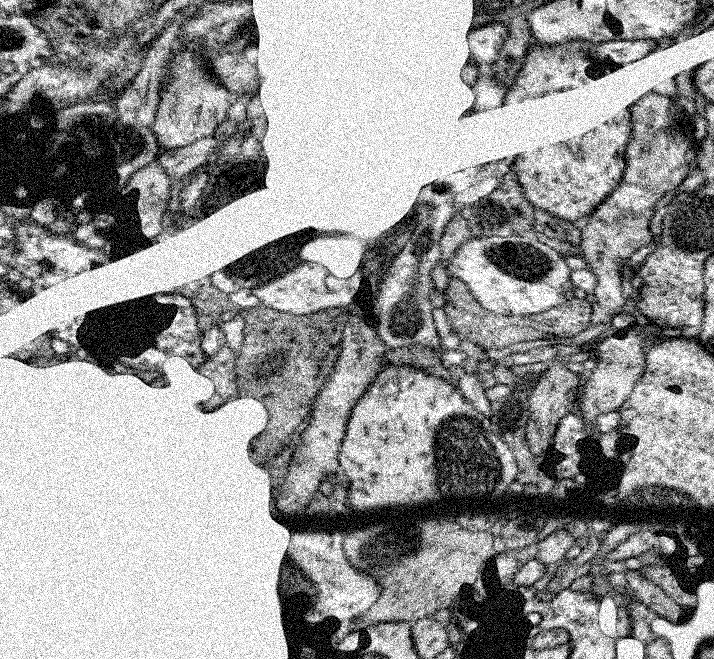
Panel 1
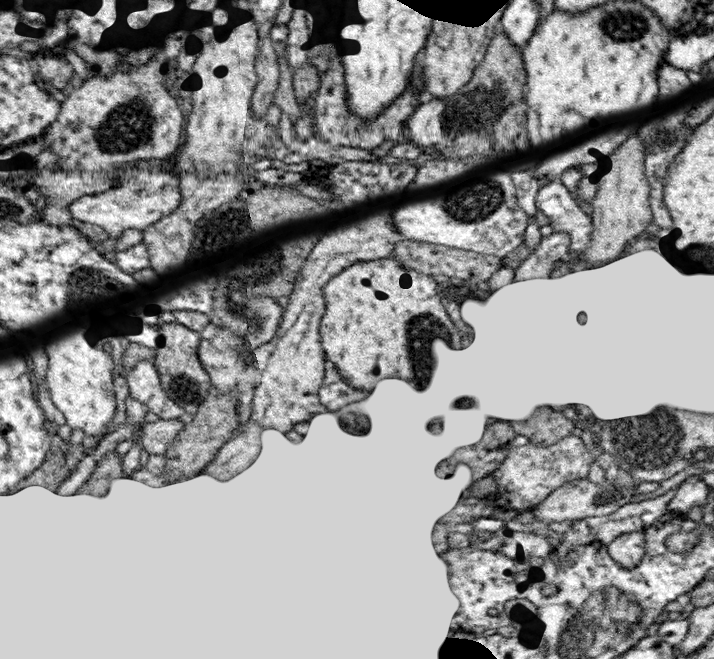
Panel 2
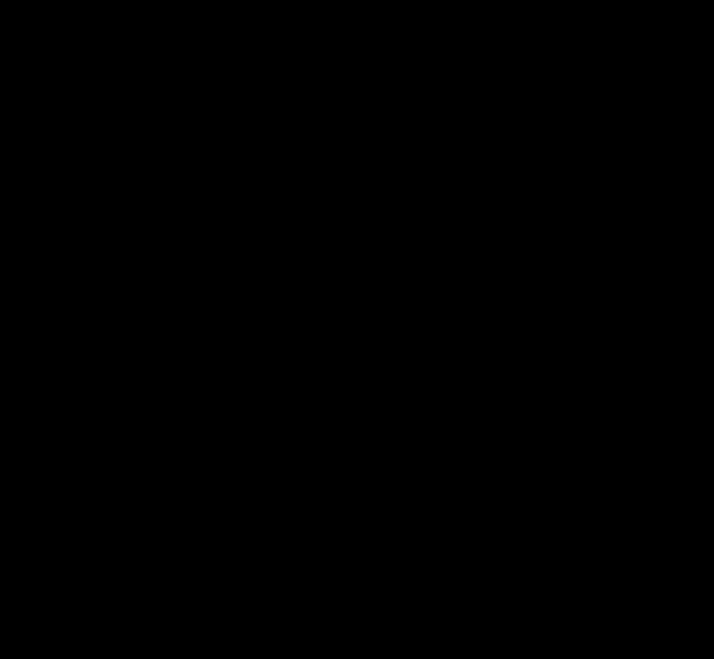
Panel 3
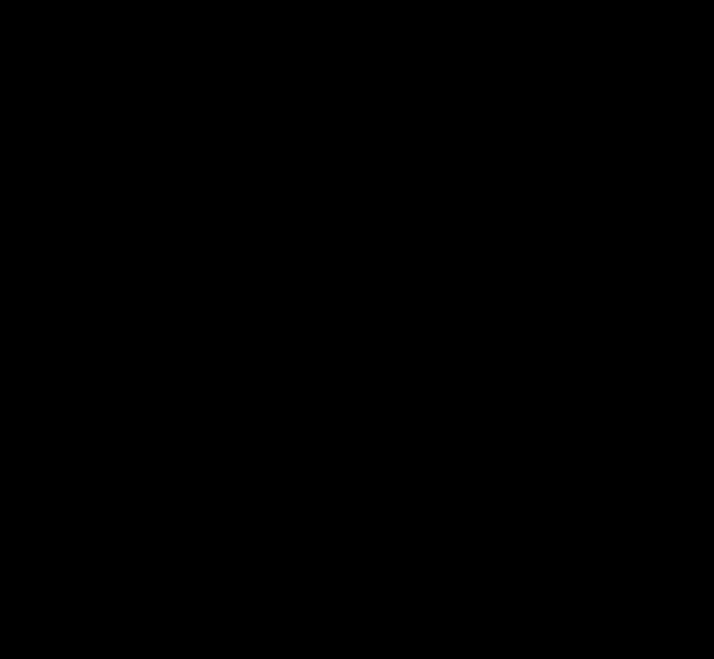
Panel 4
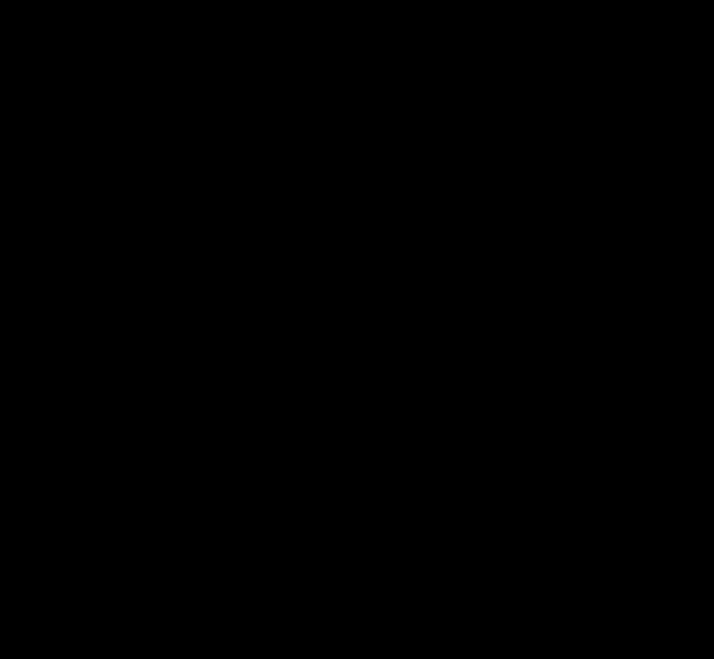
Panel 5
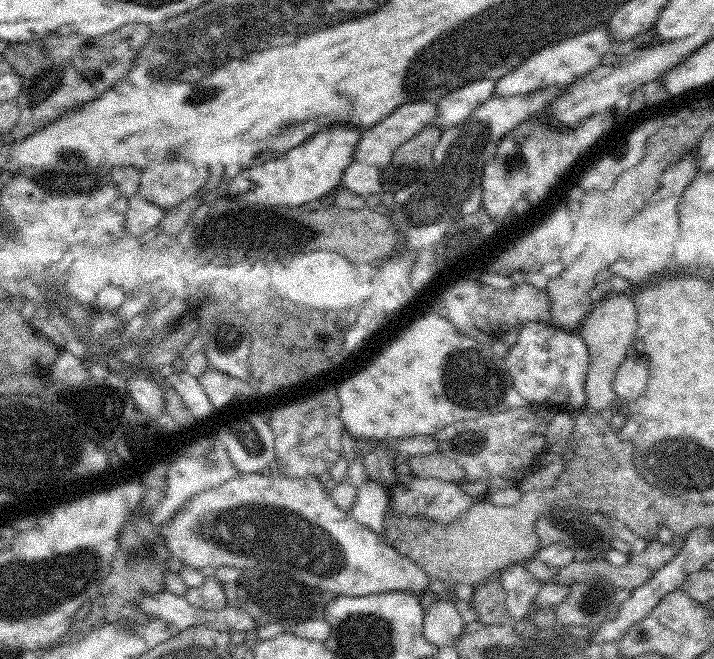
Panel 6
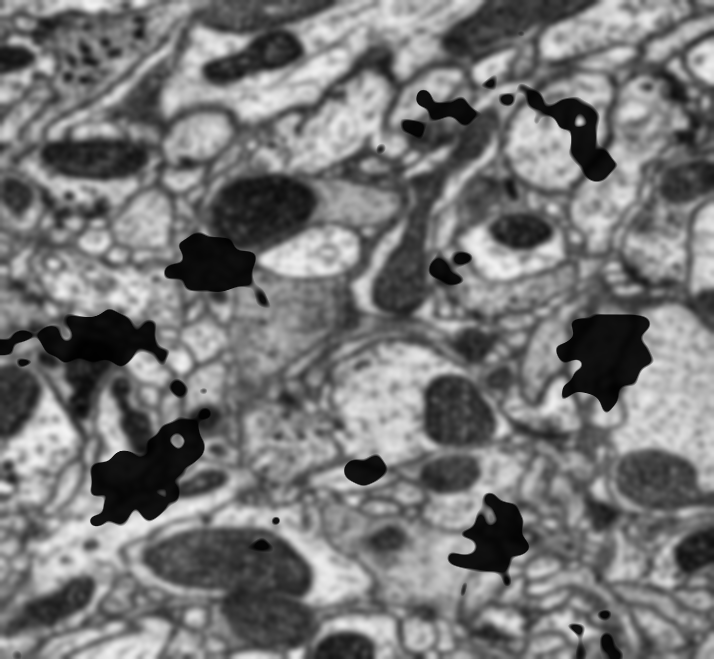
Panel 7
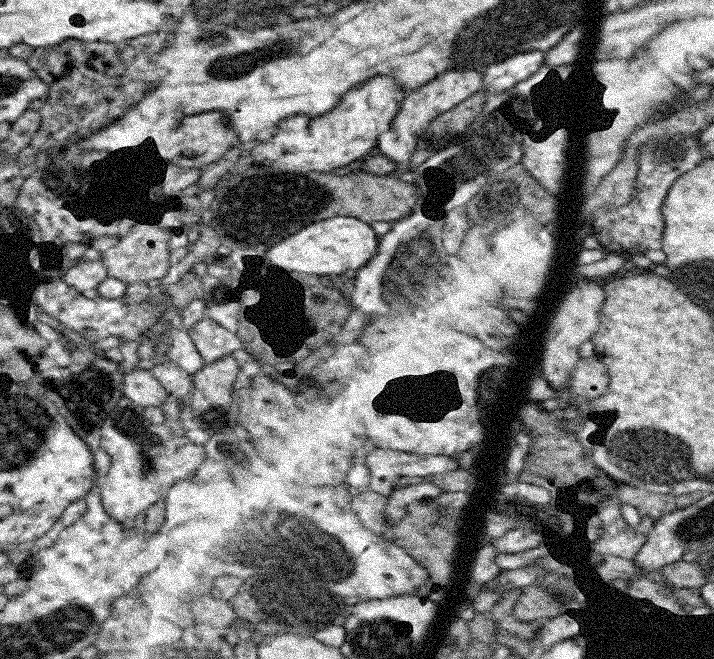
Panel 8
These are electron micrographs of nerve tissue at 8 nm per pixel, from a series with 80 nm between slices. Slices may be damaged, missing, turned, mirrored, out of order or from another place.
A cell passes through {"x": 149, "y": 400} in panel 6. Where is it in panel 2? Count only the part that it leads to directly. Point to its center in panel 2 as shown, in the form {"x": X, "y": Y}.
{"x": 144, "y": 383}

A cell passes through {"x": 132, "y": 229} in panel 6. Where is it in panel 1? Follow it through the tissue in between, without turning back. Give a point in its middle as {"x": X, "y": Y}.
{"x": 176, "y": 163}

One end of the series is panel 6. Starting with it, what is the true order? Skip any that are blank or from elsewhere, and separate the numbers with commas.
6, 8, 7, 1, 2

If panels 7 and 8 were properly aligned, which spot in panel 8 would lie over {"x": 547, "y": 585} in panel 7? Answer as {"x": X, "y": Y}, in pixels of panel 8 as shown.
{"x": 530, "y": 555}

